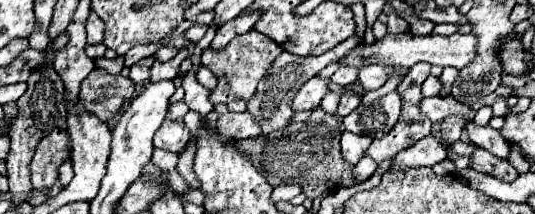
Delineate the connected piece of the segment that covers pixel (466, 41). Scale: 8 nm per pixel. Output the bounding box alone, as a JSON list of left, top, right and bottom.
[340,33,478,69]

